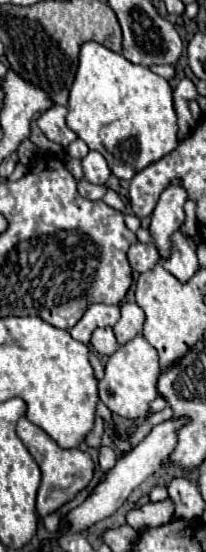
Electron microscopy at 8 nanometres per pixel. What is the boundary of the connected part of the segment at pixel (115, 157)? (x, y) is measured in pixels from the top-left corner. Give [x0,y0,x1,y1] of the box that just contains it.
[66,41,178,179]

